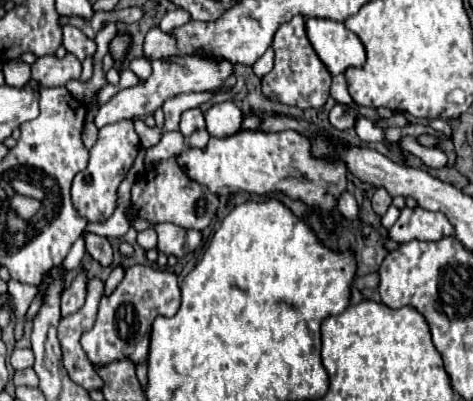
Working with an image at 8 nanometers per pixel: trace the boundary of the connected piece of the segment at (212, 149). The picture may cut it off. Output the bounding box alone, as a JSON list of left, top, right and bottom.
[176,131,346,227]

